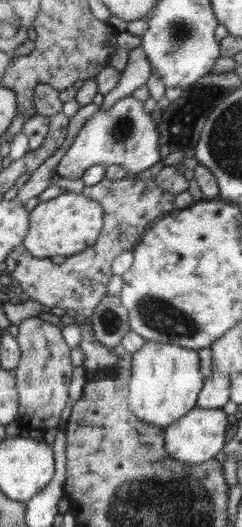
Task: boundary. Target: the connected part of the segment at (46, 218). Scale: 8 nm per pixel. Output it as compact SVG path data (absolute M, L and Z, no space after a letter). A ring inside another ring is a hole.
M65 191L58 197L34 207L22 244L26 251L36 258L51 258L55 255L67 258L92 247L100 235L103 222L104 211L97 201L81 193Z

